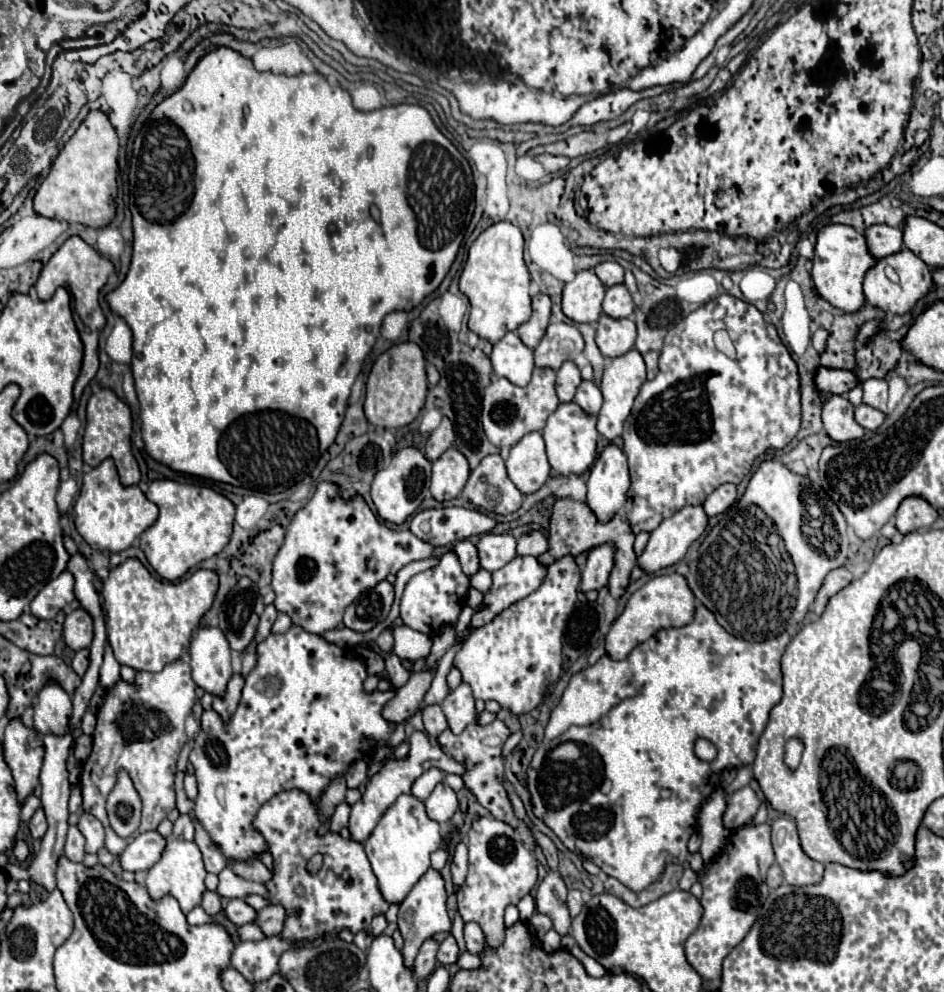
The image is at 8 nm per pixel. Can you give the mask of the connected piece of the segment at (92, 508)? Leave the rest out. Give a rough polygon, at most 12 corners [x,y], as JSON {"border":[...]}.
{"border":[[113,459],[83,475],[73,511],[89,547],[125,551],[159,513]]}

